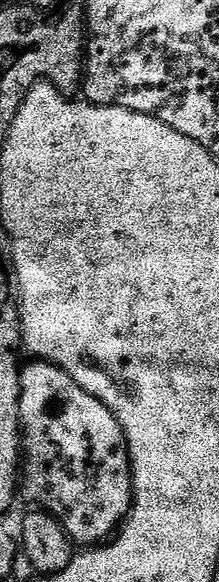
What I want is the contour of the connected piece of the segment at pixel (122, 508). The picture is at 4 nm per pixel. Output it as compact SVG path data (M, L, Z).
M32 362L36 364L23 365L20 372L20 427L22 429L22 475L18 480L18 488L29 500L29 505L35 506L37 509L48 512L62 525L66 530L68 539L76 546L96 546L101 542L107 541L124 523L124 518L128 514L128 509L132 506L132 466L128 463L128 443L124 437L122 426L118 426L118 418L114 418L114 414L110 414L110 410L102 403L98 402L98 398L94 398L90 394L86 394L86 390L82 390L78 386L78 382L74 382L74 378L70 378L70 374L66 374L56 364L47 362Z

